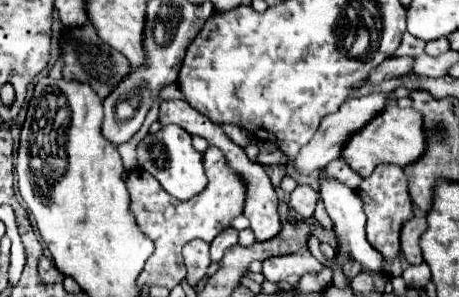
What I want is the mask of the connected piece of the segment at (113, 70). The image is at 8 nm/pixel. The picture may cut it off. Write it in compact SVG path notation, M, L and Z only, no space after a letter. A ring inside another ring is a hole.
M81 25L65 29L59 35L59 51L63 59L63 77L65 79L77 79L81 83L89 83L95 93L105 99L111 89L121 81L121 77L129 71L129 61L119 51L113 51L105 41L99 39L93 25Z

